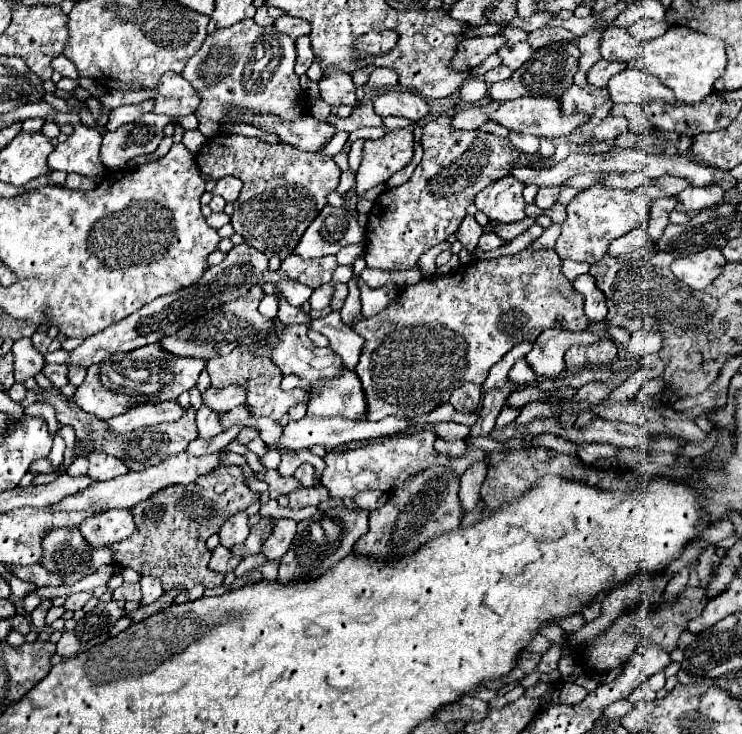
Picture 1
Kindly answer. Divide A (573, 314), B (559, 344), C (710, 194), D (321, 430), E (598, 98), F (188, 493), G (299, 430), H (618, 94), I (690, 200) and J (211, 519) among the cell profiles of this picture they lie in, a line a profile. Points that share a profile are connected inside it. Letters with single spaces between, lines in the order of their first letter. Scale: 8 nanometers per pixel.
A
B
C I
D G
E
F J
H

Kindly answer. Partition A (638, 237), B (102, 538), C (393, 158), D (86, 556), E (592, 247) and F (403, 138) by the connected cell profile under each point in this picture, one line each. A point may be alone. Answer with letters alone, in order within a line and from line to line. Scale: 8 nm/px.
A
B
C F
D
E

